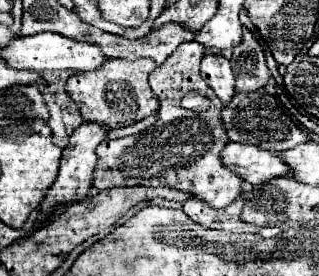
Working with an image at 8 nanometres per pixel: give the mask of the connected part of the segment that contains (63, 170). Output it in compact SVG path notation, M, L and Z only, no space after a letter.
M83 123L81 127L77 127L73 133L71 133L71 139L69 139L69 145L63 149L63 157L61 157L61 167L59 167L59 175L57 175L57 181L51 185L47 197L43 199L41 203L41 211L39 211L39 219L45 219L45 213L49 209L53 209L55 205L69 205L69 203L77 203L77 201L83 201L89 193L91 193L91 181L93 181L93 175L95 175L95 165L99 161L95 149L99 143L103 143L105 139L109 139L109 127L107 125L99 125L99 123Z

